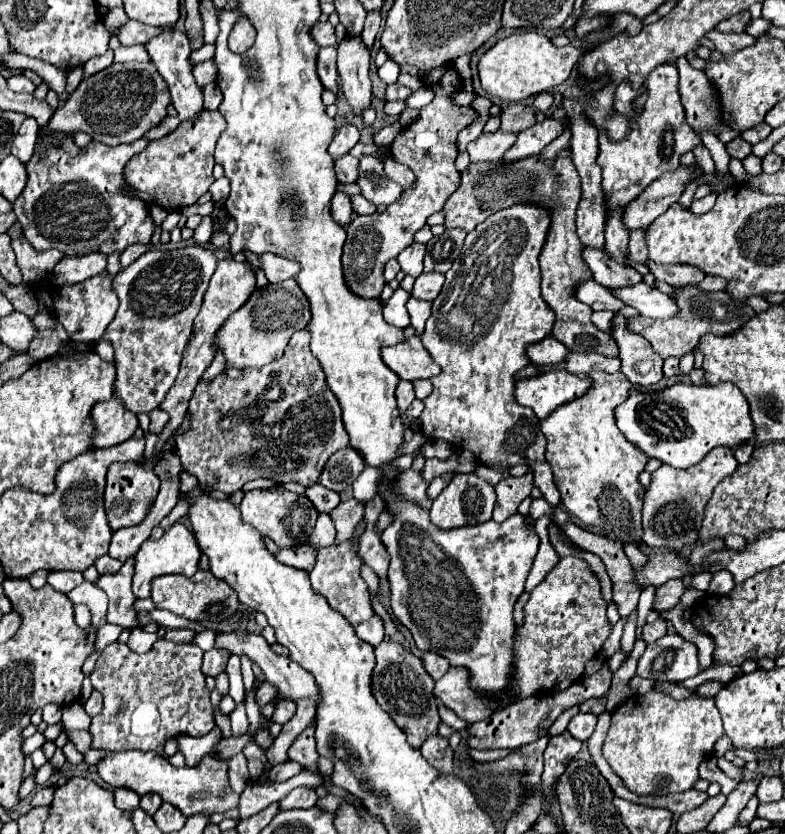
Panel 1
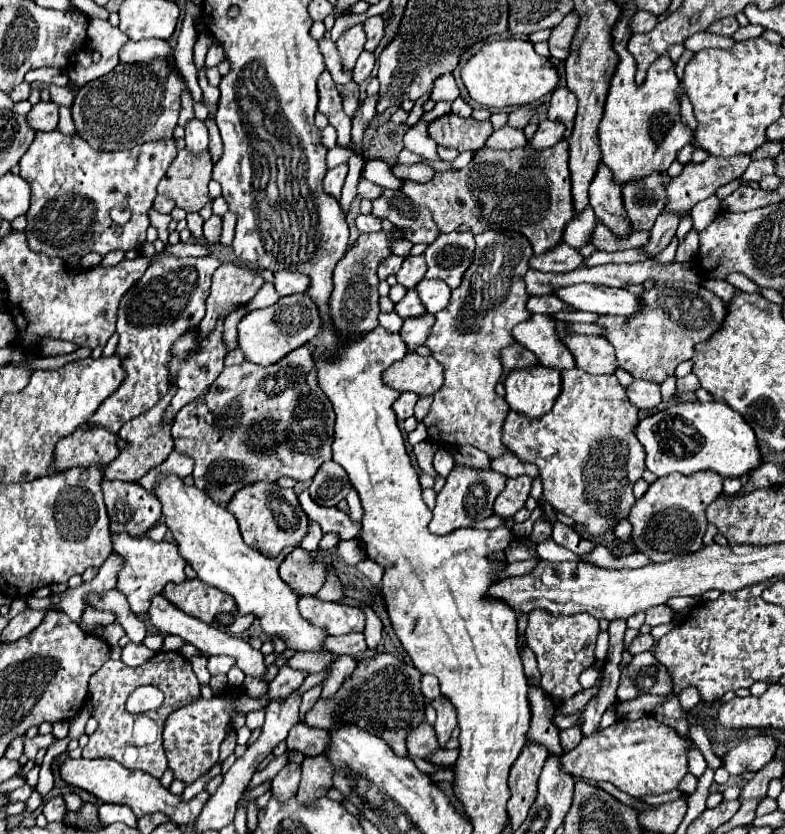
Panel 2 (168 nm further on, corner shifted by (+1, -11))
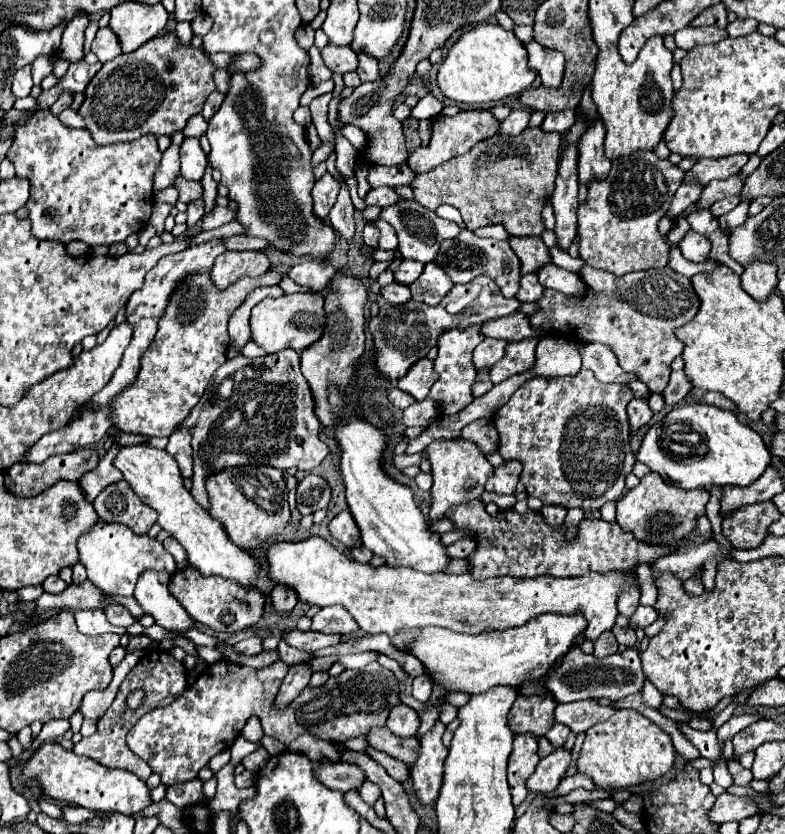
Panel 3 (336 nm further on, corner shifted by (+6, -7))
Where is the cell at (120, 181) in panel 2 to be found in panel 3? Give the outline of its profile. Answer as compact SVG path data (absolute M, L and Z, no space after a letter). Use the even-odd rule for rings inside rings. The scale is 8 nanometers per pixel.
M40 110L26 124L18 126L8 160L14 164L18 178L30 180L30 198L26 208L32 222L32 234L38 240L54 240L62 244L82 240L94 248L102 244L110 246L114 242L124 242L130 234L140 232L148 224L154 198L152 182L160 166L162 152L158 148L156 136L142 136L130 144L98 146L90 132L68 128L50 110Z

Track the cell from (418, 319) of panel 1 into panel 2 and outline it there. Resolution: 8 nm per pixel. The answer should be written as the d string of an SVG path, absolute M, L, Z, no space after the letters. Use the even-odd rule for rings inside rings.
M407 290L407 294L401 298L401 302L395 304L393 310L395 310L401 318L419 316L419 314L425 312L425 308L423 308L423 304L421 304L421 300L419 300L419 296L417 296L415 290Z

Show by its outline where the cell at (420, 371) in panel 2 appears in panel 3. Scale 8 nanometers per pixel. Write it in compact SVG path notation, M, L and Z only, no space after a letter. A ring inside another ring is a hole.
M422 358L410 366L410 372L406 372L402 380L398 380L398 388L412 394L416 400L424 400L436 380L438 376L432 368L432 362L428 358Z

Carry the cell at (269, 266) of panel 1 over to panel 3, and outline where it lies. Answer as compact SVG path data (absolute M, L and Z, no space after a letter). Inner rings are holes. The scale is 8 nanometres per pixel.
M306 260L306 262L300 262L296 266L290 268L288 276L298 284L298 286L304 286L304 288L310 288L314 292L320 292L328 286L328 282L332 280L332 276L336 274L334 266L330 262L326 264L318 264L316 260Z

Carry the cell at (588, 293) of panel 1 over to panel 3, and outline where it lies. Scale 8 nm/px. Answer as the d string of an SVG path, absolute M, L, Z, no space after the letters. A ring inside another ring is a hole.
M478 276L466 284L456 284L438 306L428 306L424 302L406 302L392 306L384 300L380 304L380 314L370 320L368 332L372 334L374 348L378 350L378 368L390 376L392 384L406 374L406 370L436 346L438 336L448 328L466 328L470 324L484 324L486 320L502 318L518 312L522 302L516 298L506 298L498 292L498 286L488 276Z

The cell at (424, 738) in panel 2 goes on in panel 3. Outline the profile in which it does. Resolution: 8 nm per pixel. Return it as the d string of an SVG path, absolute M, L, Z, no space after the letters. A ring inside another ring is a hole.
M398 704L390 710L388 728L400 738L414 738L418 734L418 712L406 704Z

